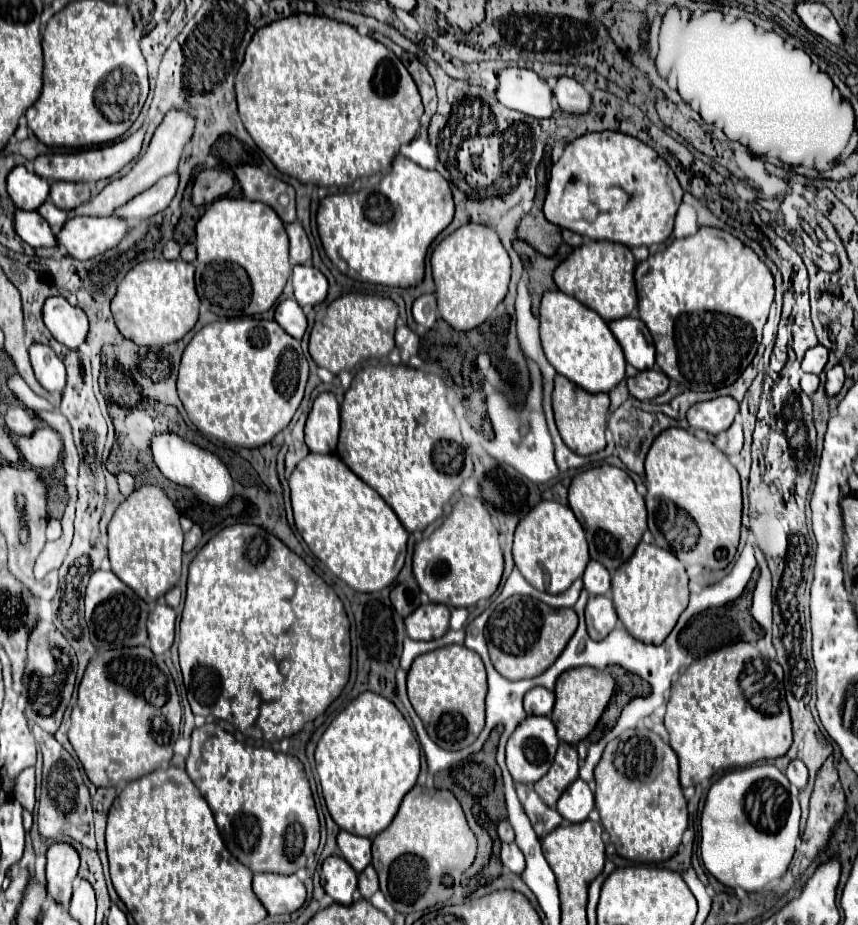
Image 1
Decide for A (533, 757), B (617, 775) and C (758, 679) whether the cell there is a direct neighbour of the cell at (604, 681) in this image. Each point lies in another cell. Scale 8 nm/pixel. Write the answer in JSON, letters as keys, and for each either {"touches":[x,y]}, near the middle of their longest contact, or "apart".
{"A":{"touches":[555,728]},"B":"apart","C":"apart"}

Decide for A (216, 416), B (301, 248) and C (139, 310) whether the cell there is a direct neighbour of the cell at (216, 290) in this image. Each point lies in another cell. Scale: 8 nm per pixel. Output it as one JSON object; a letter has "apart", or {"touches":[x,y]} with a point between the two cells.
{"A":{"touches":[237,316]},"B":{"touches":[288,241]},"C":{"touches":[195,286]}}

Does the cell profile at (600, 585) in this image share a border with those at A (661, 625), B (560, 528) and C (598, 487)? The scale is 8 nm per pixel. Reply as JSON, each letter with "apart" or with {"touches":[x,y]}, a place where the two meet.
{"A":{"touches":[610,583]},"B":{"touches":[585,568]},"C":{"touches":[603,565]}}

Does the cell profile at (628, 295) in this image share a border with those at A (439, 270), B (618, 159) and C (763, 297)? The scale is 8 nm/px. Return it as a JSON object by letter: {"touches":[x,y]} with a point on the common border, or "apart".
{"A":"apart","B":{"touches":[608,240]},"C":{"touches":[635,285]}}

